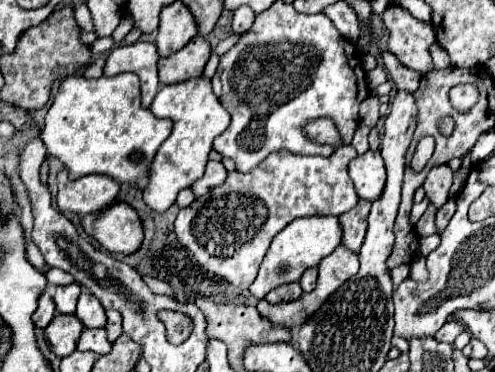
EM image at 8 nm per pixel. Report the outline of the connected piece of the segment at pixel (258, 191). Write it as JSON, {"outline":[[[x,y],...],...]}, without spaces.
{"outline":[[[338,146],[328,158],[278,150],[248,174],[228,172],[224,184],[214,186],[206,196],[180,210],[174,222],[176,236],[202,268],[236,288],[248,288],[272,238],[294,218],[340,216],[358,204],[356,188],[348,176],[348,164],[356,156],[354,146]]]}

